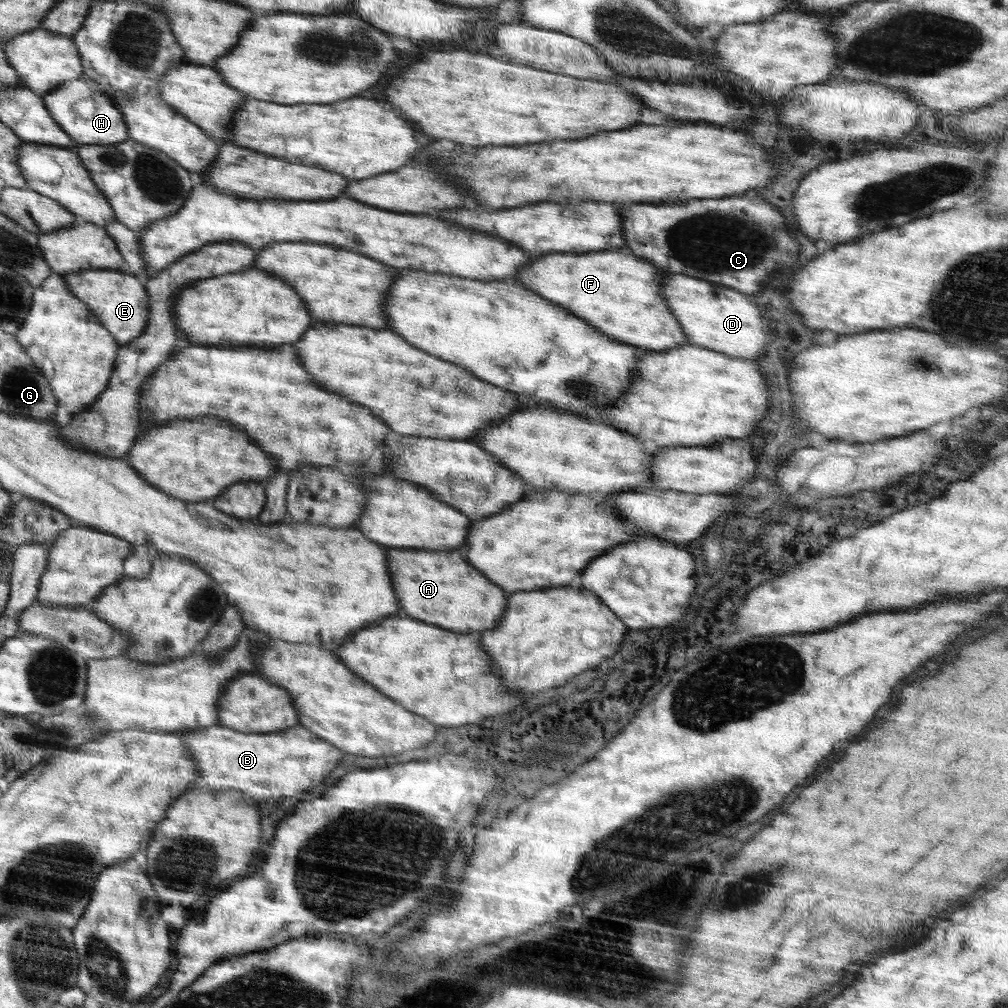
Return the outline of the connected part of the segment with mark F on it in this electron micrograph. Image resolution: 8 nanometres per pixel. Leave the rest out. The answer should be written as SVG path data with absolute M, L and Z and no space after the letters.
M620 247L592 254L550 254L526 264L513 278L543 299L562 305L608 337L652 352L689 344L676 315L663 298L660 284L666 271L635 256L628 247Z

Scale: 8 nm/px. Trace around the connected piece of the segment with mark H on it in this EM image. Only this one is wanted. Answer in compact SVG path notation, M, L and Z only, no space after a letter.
M82 77L70 80L41 96L54 120L73 137L76 144L116 144L129 139L129 127L124 113L113 103L110 96L90 79Z

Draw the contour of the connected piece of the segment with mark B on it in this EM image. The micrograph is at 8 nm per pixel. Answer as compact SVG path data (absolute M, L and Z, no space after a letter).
M226 726L180 730L177 736L188 746L196 761L199 778L213 791L238 789L246 800L305 797L304 792L318 786L342 760L344 751L318 737L304 726L276 733L243 733Z

